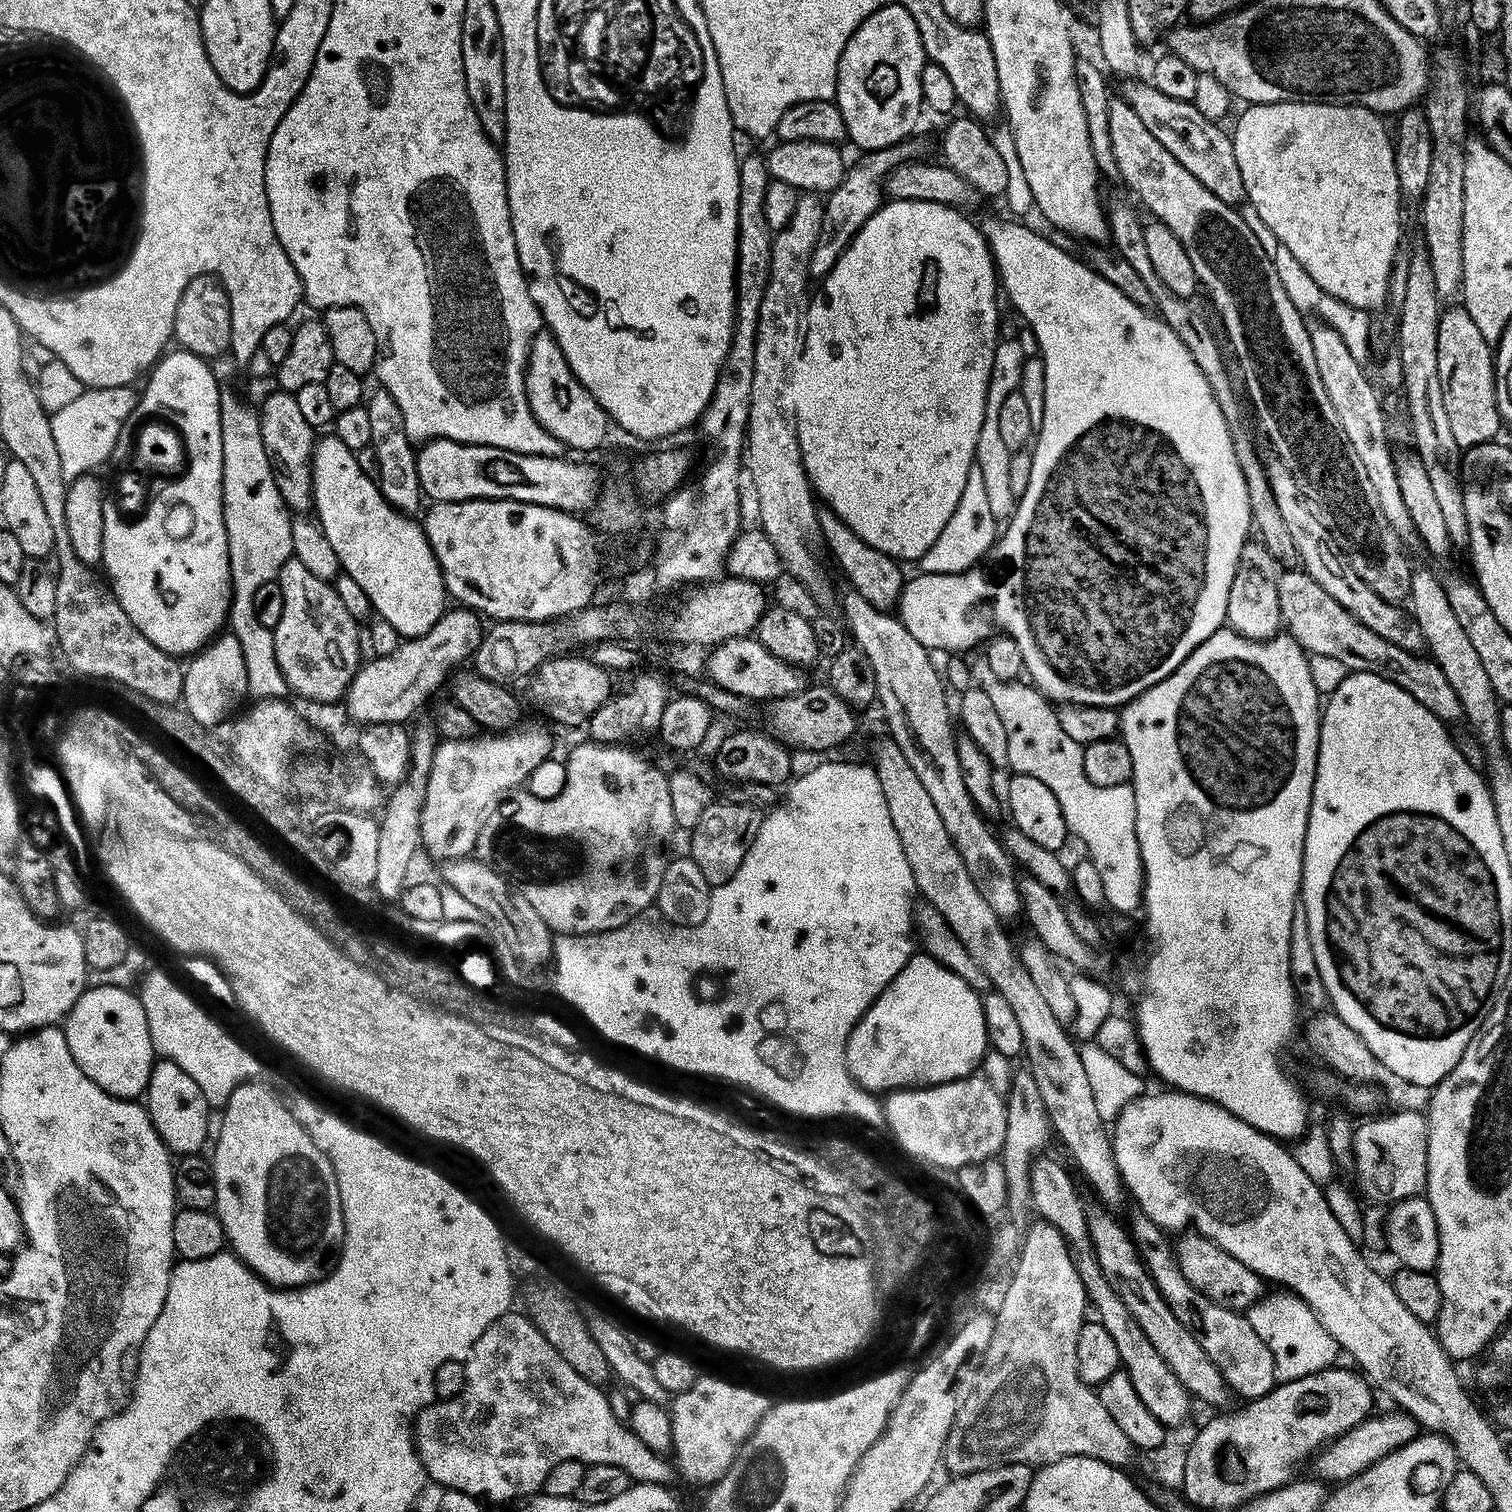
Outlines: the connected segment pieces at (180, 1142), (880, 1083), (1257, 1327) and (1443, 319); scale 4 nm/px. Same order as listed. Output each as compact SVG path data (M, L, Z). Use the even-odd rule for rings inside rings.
M163 1058L153 1063L151 1078L148 1079L146 1089L146 1107L160 1141L168 1147L169 1152L196 1154L201 1151L200 1147L208 1136L210 1109L204 1093L199 1089L194 1078L182 1070L177 1063Z
M916 954L913 955L910 963L896 975L894 982L890 982L890 986L886 986L886 990L882 990L880 997L868 1007L866 1014L854 1026L854 1030L849 1034L846 1042L846 1062L848 1063L848 1073L856 1079L857 1085L864 1091L873 1094L887 1094L901 1088L930 1088L933 1084L949 1084L973 1075L979 1069L976 1067L984 1060L984 1051L987 1053L989 1048L986 1018L982 1014L981 993L972 989L954 970L940 964L934 957L929 954Z
M1276 1290L1273 1296L1268 1294L1257 1300L1247 1309L1246 1315L1255 1333L1270 1348L1276 1363L1277 1381L1297 1380L1337 1363L1338 1349L1334 1338L1330 1338L1314 1310L1310 1310L1308 1303L1299 1296L1287 1290Z
M1462 306L1445 307L1438 322L1437 360L1442 397L1450 418L1451 433L1462 450L1491 444L1502 429L1499 406L1496 404L1494 348L1486 342L1477 323Z

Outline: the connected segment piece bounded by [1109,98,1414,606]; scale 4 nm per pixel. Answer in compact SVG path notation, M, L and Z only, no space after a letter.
M1122 98L1111 99L1109 104L1109 136L1119 179L1126 182L1159 223L1170 227L1174 236L1185 247L1190 263L1194 266L1199 287L1208 291L1208 296L1224 323L1224 332L1232 343L1232 352L1240 359L1244 388L1248 391L1248 400L1252 403L1253 410L1256 411L1256 420L1264 427L1264 432L1272 443L1271 451L1280 456L1282 462L1286 462L1286 470L1294 474L1294 482L1298 482L1302 494L1306 494L1310 502L1310 514L1318 517L1322 526L1330 530L1334 542L1346 562L1350 562L1354 574L1358 574L1358 578L1362 578L1362 582L1366 582L1366 586L1370 586L1370 590L1374 590L1378 598L1382 598L1387 604L1403 605L1412 595L1414 577L1408 558L1400 546L1402 540L1390 528L1390 523L1382 514L1373 484L1343 433L1318 372L1318 363L1308 334L1309 325L1283 288L1283 282L1273 264L1273 257L1268 250L1265 253L1259 236L1244 220L1240 210L1222 202L1194 174L1190 174L1158 142L1154 134L1146 129L1142 118Z

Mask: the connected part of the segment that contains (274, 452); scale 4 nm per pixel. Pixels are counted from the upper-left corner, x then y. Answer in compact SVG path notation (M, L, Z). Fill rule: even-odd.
M275 390L258 404L262 426L262 446L266 446L266 458L270 458L270 470L274 470L274 483L285 504L293 513L304 512L312 503L312 449L316 447L317 433L302 418L295 395Z

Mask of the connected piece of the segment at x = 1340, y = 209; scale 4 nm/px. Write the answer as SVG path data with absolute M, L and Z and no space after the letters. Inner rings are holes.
M1253 104L1245 107L1236 132L1231 133L1234 158L1238 158L1238 170L1242 170L1242 182L1246 186L1246 200L1256 211L1256 216L1276 235L1275 243L1294 254L1303 269L1327 294L1348 303L1350 307L1373 310L1389 303L1388 283L1391 280L1392 264L1400 243L1400 203L1398 170L1395 169L1394 140L1377 113L1356 104Z

